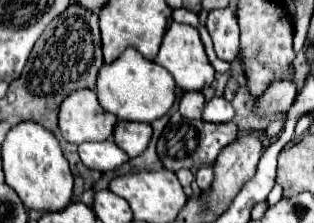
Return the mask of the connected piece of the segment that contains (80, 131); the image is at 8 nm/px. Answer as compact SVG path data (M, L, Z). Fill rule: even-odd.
M78 90L60 106L60 134L72 144L104 142L114 134L114 114L102 110L96 92Z

